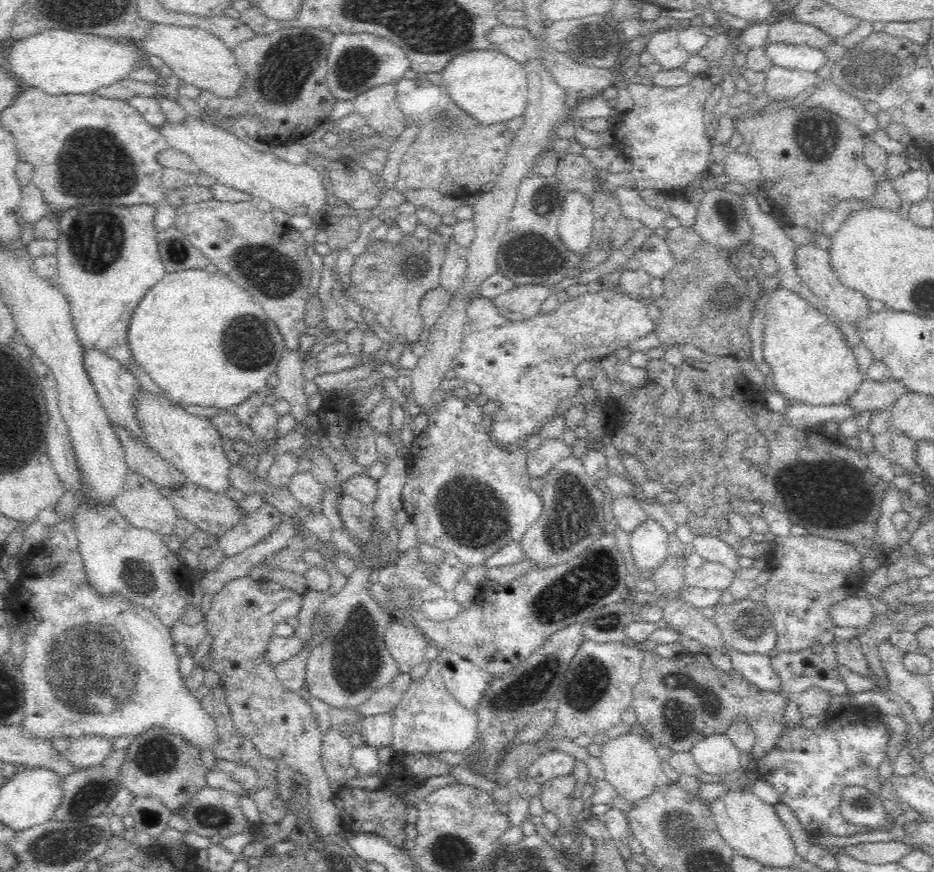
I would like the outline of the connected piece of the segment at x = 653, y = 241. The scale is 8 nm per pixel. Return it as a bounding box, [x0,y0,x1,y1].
[638,235,675,279]

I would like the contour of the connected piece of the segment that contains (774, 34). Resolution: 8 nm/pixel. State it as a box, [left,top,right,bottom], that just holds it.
[766,15,835,50]

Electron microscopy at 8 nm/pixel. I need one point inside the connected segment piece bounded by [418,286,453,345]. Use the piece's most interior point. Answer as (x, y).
(434, 302)

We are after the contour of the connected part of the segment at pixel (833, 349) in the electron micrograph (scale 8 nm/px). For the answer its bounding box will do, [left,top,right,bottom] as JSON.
[764,286,866,406]

